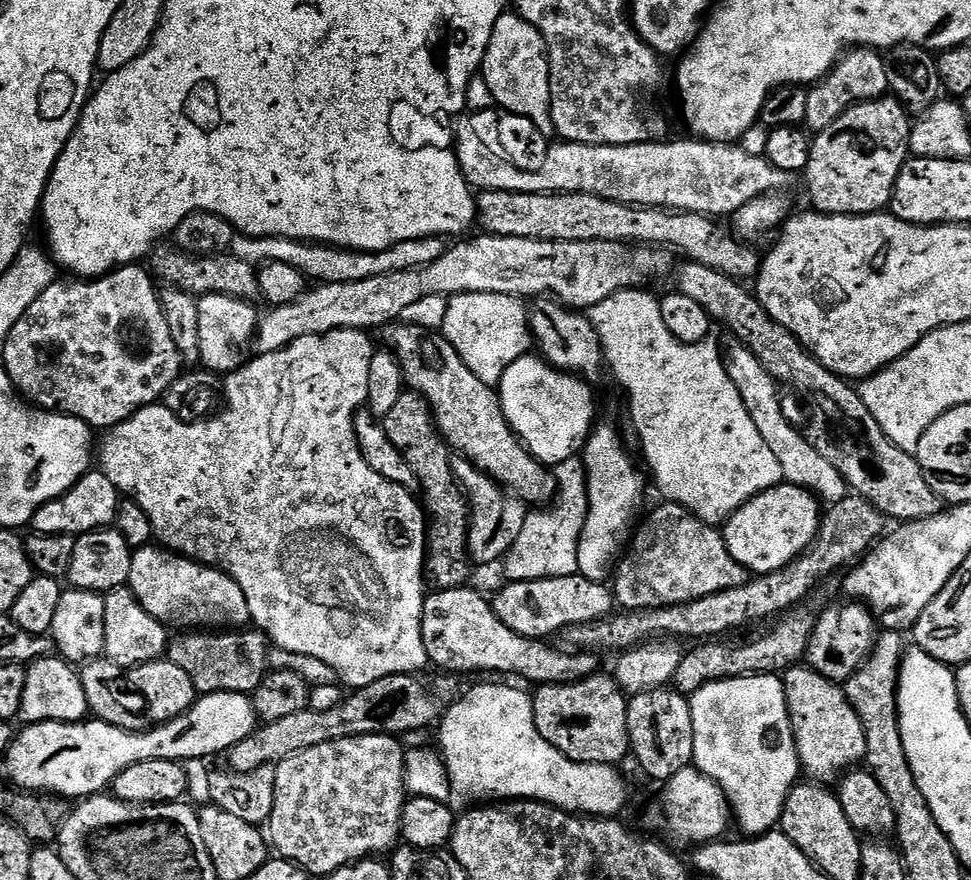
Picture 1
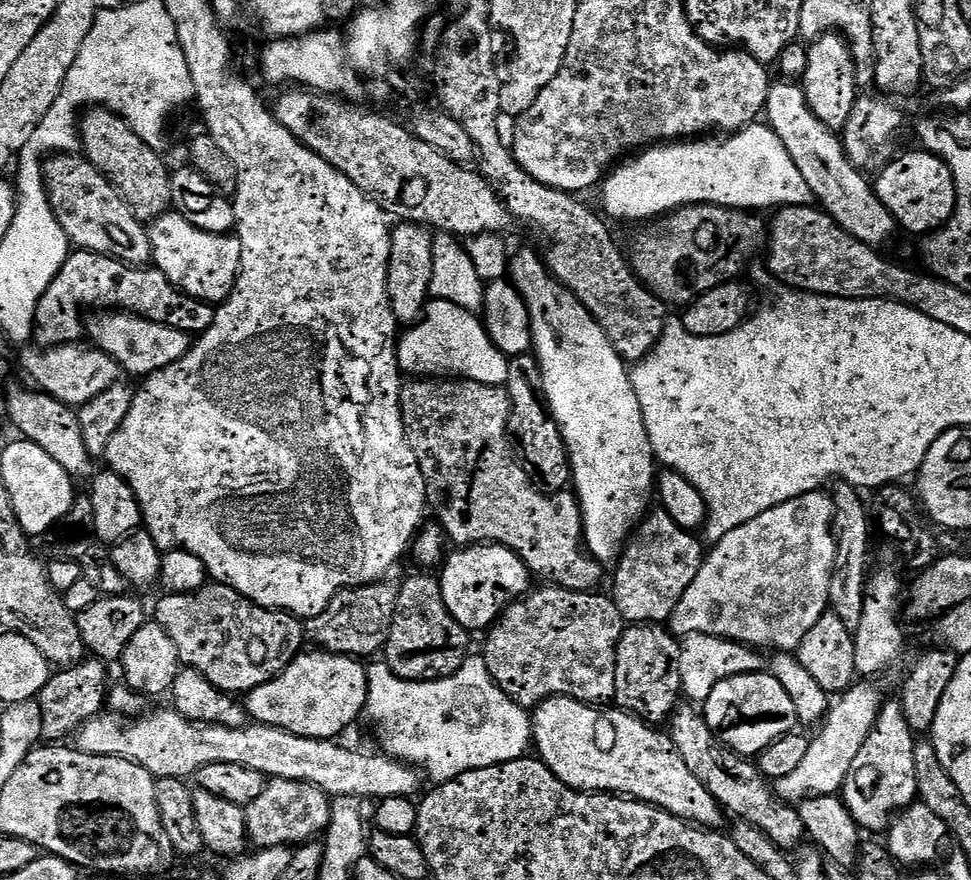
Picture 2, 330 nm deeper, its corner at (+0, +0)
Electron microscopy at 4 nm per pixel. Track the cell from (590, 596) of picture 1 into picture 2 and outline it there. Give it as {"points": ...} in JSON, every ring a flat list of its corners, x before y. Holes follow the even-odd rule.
{"points":[[501,544,461,547,447,557,443,570,444,573,440,572,438,579,446,610,450,610,452,617,469,630,491,629,512,604,529,595,534,581,533,573,528,571,523,558]]}

